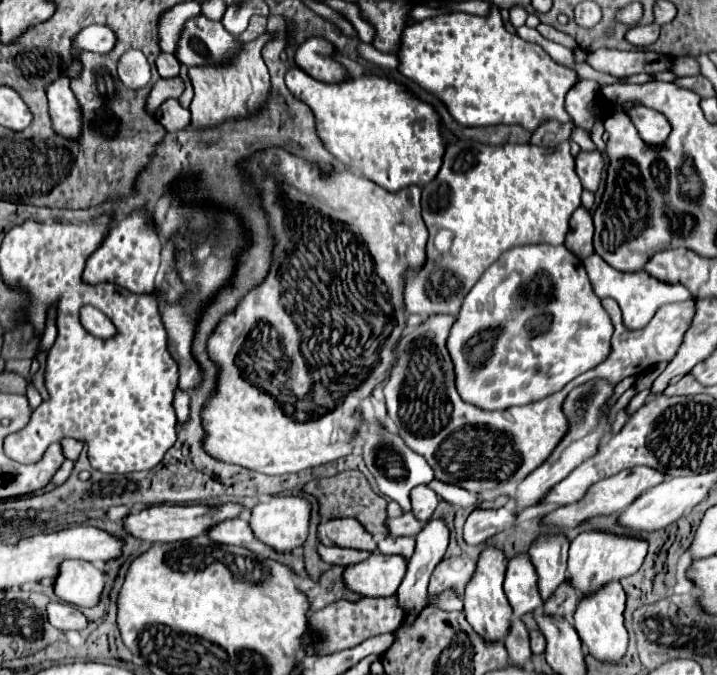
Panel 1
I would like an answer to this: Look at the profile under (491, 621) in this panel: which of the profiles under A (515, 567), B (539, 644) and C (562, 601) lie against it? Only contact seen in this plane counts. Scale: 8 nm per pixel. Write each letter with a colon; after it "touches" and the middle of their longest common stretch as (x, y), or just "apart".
A: touches (503, 589)
B: apart
C: apart

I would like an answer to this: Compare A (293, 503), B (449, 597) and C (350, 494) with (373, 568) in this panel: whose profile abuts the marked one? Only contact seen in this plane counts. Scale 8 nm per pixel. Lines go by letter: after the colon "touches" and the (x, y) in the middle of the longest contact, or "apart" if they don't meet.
A: apart
B: apart
C: apart

